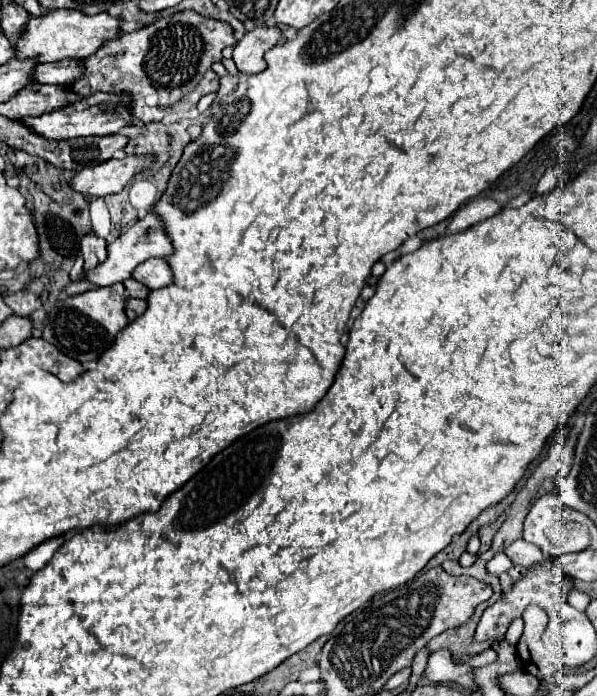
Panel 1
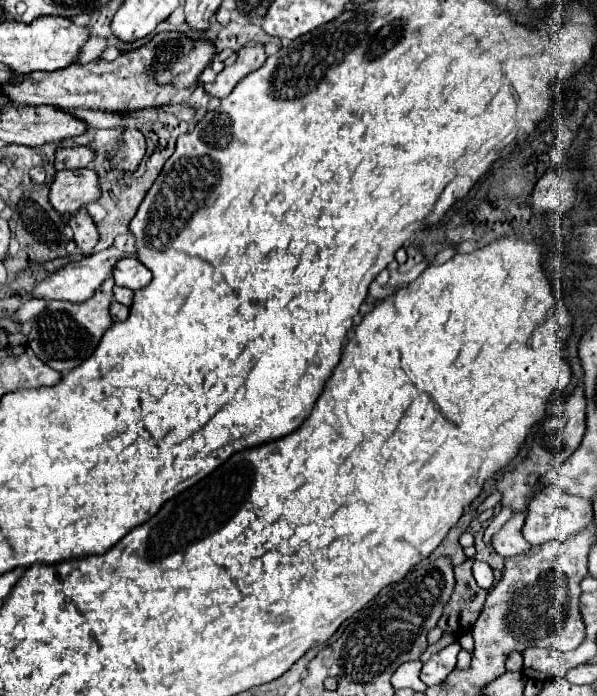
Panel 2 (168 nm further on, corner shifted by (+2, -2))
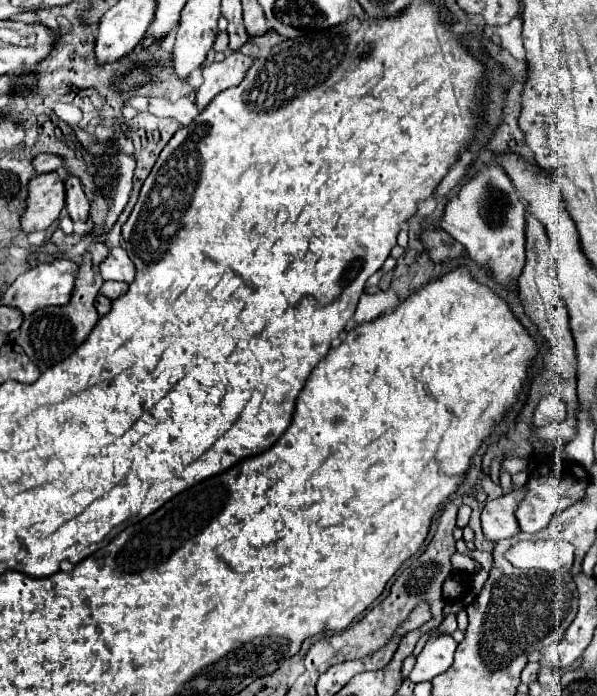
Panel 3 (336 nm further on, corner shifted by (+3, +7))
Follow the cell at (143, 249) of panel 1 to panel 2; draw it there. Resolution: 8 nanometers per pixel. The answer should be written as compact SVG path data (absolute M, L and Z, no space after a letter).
M107 248L107 250L103 250L103 252L97 252L97 254L93 254L93 256L83 258L83 260L79 260L79 262L69 262L69 264L57 268L53 274L49 274L43 282L39 282L39 284L33 288L31 296L33 296L33 298L41 298L41 300L49 300L49 302L51 302L51 300L63 300L63 302L73 302L73 304L85 302L85 300L89 300L89 298L93 296L93 292L111 276L113 266L115 266L117 260L123 258L123 256L127 256L127 254L121 252L121 250L117 250L117 248Z

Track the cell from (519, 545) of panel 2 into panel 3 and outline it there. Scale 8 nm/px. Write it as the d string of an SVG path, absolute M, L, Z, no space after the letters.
M526 485L514 489L508 495L502 495L500 499L486 503L482 511L482 531L488 541L498 543L502 539L510 539L520 533L516 521L516 509L524 499L524 495L526 495Z

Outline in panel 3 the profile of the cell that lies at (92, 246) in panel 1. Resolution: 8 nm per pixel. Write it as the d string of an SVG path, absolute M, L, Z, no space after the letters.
M68 177L64 181L64 185L66 185L66 209L68 209L70 219L74 223L76 221L88 221L90 201L88 201L88 197L82 191L80 181L76 177Z

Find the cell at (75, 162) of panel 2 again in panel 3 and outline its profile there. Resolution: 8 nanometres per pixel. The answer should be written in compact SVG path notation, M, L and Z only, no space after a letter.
M52 153L38 155L36 163L34 163L34 169L38 173L50 173L50 171L56 171L60 167L64 167L64 159L60 155L52 155Z

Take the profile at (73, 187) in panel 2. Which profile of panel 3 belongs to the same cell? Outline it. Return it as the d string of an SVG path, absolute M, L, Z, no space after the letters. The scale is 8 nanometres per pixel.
M58 171L44 173L32 179L28 185L28 207L22 219L24 231L48 229L60 215L66 203L64 179Z

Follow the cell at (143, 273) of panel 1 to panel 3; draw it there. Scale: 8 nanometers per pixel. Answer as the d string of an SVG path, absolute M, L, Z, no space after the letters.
M122 247L112 249L112 253L102 261L100 265L100 273L102 277L108 281L124 281L124 283L132 283L136 277L136 267L130 261L128 253Z

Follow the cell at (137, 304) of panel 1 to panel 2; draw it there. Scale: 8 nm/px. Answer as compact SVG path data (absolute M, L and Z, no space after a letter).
M111 302L109 314L111 314L111 320L113 320L113 322L121 322L121 320L127 320L129 308L123 306L123 304L119 304L119 302Z

